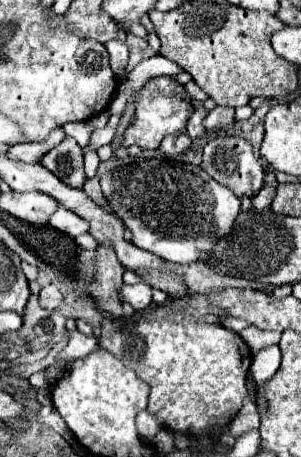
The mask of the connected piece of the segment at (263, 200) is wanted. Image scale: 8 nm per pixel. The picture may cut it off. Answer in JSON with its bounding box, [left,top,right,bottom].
[252,170,278,212]

